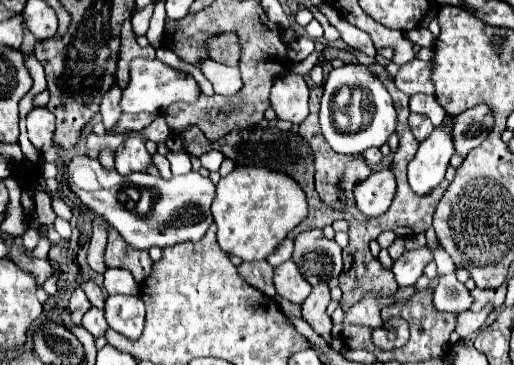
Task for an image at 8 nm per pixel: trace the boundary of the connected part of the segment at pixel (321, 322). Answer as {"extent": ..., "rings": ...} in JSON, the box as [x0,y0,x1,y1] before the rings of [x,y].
{"extent":[301,284,333,346],"rings":[[[327,284],[313,286],[313,292],[301,304],[301,316],[331,346],[331,338],[333,338],[331,336],[331,316],[327,316],[327,312],[325,312],[329,300],[331,300],[331,296],[329,296]]]}

